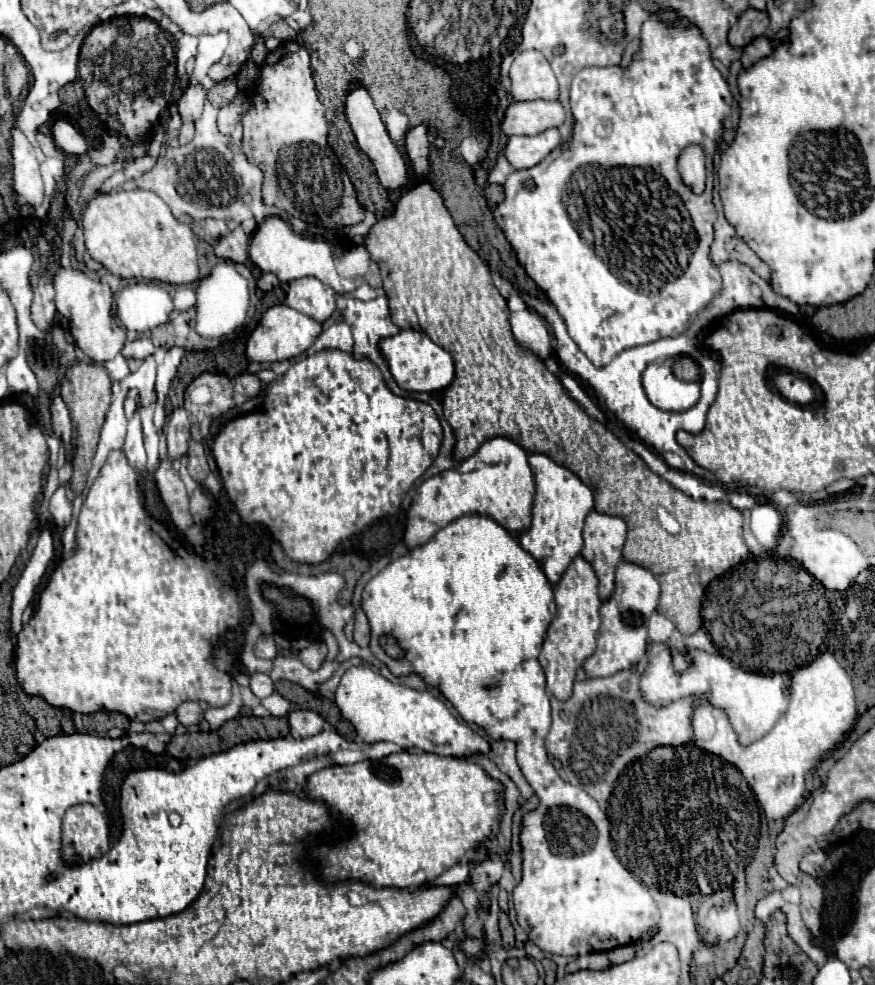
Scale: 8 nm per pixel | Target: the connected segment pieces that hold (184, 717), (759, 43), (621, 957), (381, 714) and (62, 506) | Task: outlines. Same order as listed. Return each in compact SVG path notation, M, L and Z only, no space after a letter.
M183 702L177 708L177 718L183 726L191 726L191 724L199 724L199 720L203 718L203 706L199 702Z
M759 36L759 38L755 38L749 46L745 46L745 48L743 48L741 62L743 62L743 66L747 68L747 66L755 64L757 60L765 58L765 56L767 56L767 54L771 54L771 52L773 52L771 40L769 40L767 36Z
M629 944L629 946L621 946L621 948L615 948L615 950L609 950L607 952L611 964L623 964L623 962L629 962L635 958L635 946Z
M367 666L349 668L337 688L335 698L341 714L355 726L363 742L393 742L403 750L419 748L423 752L433 752L439 756L483 756L489 754L489 742L473 732L467 724L457 722L449 708L431 692L413 690L403 684L389 682L379 672L373 672Z
M59 486L57 492L51 496L51 504L49 504L49 512L55 520L55 524L59 528L65 528L71 520L71 502L67 498L67 488Z

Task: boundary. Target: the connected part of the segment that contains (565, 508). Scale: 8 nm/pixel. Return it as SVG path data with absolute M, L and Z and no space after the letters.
M531 454L529 466L535 478L535 500L533 500L533 522L531 528L521 532L519 544L535 556L539 566L551 584L557 584L565 568L583 548L583 522L585 516L593 510L593 490L583 484L569 468L553 462L545 454Z

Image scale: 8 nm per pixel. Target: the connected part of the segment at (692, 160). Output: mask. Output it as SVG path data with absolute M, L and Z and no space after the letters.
M690 145L681 152L677 168L687 188L695 194L705 190L705 154L699 145Z

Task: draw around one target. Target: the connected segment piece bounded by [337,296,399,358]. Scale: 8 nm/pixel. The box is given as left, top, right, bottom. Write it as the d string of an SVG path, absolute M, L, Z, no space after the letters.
M337 296L337 306L353 330L353 352L357 358L365 358L367 350L379 350L381 340L399 332L389 318L387 296L377 296L367 302L349 296Z

